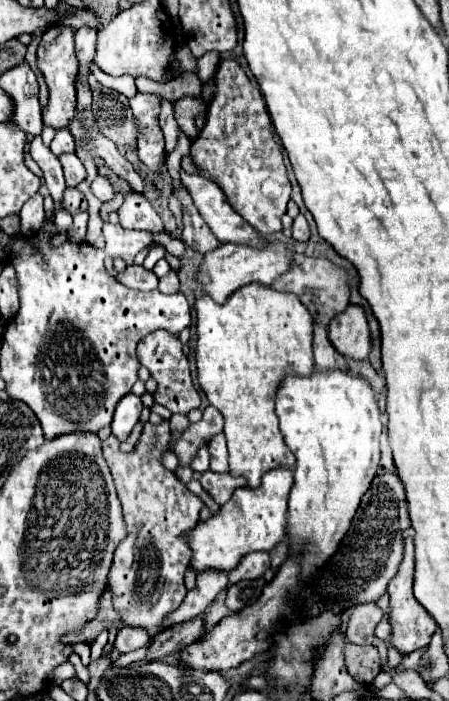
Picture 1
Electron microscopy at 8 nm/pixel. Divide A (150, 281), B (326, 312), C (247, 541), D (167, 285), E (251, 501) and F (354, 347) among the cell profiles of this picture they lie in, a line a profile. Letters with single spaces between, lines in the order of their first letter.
A
B
C E
D
F

